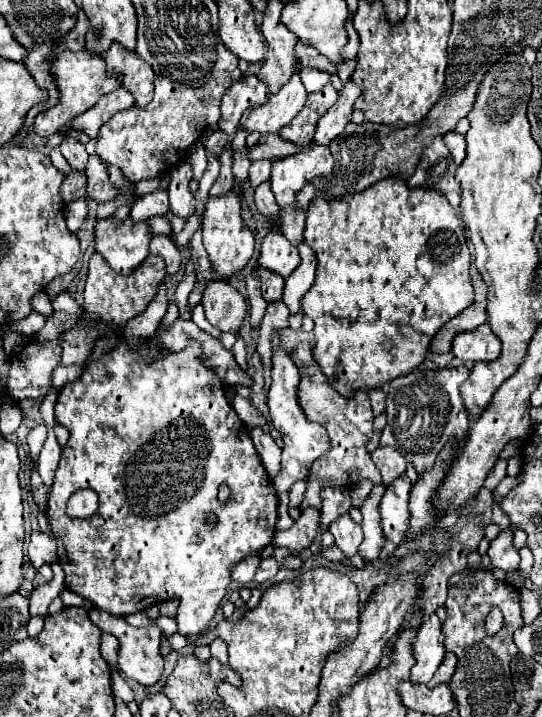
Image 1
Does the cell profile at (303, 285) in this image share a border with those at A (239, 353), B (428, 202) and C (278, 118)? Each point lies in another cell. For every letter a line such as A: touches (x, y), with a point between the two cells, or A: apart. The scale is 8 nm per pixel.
A: apart
B: touches (315, 270)
C: apart

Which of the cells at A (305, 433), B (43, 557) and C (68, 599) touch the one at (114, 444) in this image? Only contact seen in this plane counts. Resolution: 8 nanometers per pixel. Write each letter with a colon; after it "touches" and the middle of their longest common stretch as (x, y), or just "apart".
A: touches (273, 486)
B: touches (56, 550)
C: touches (81, 596)

